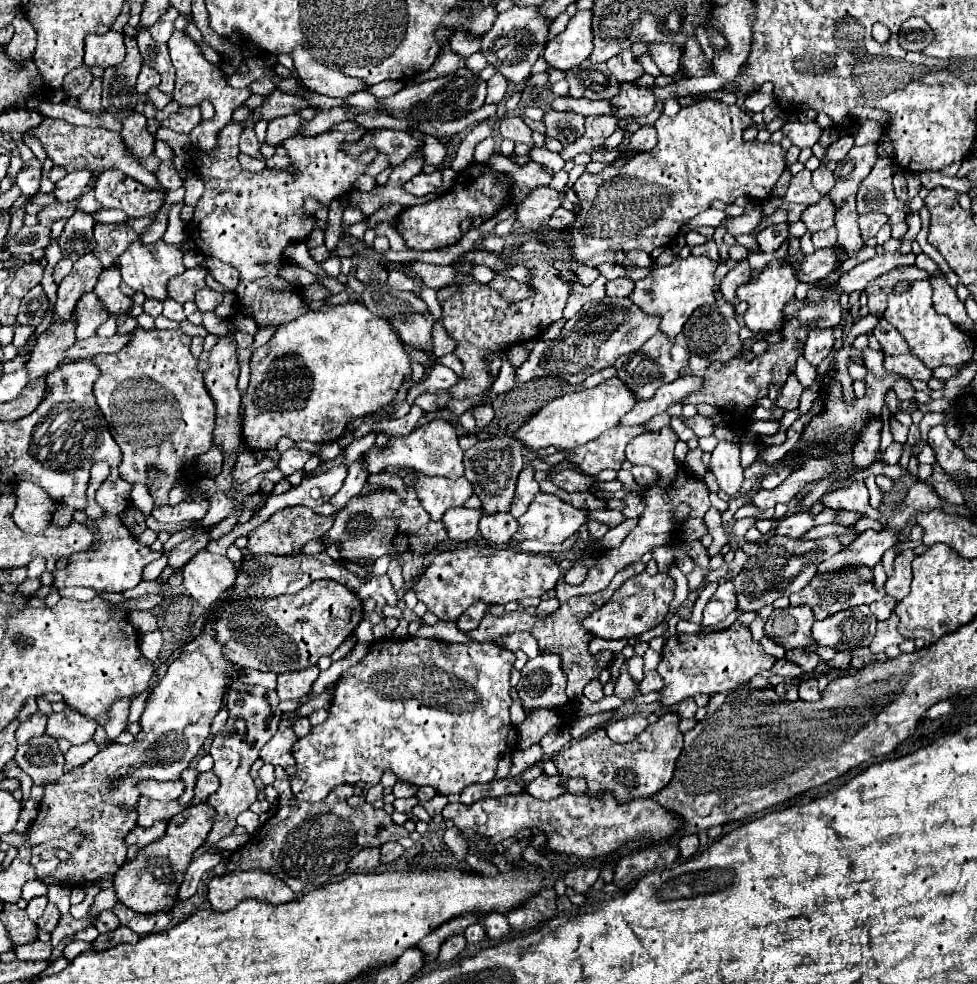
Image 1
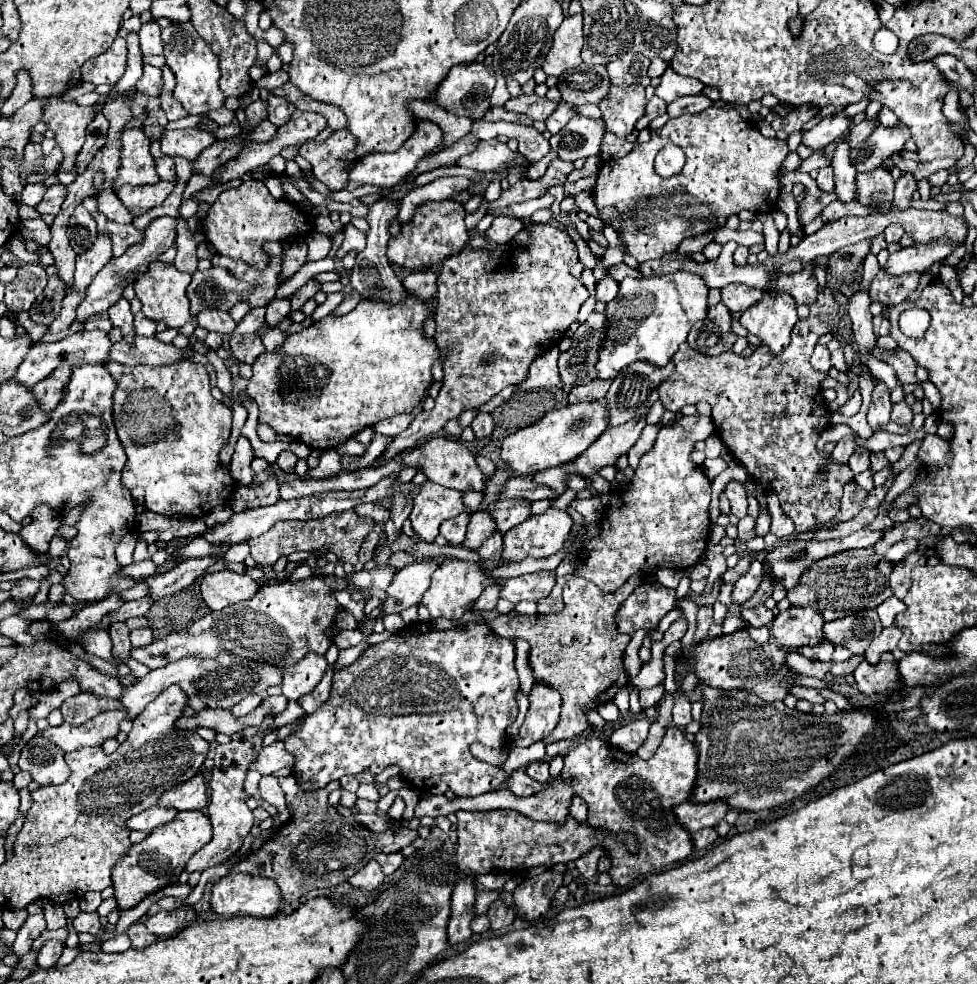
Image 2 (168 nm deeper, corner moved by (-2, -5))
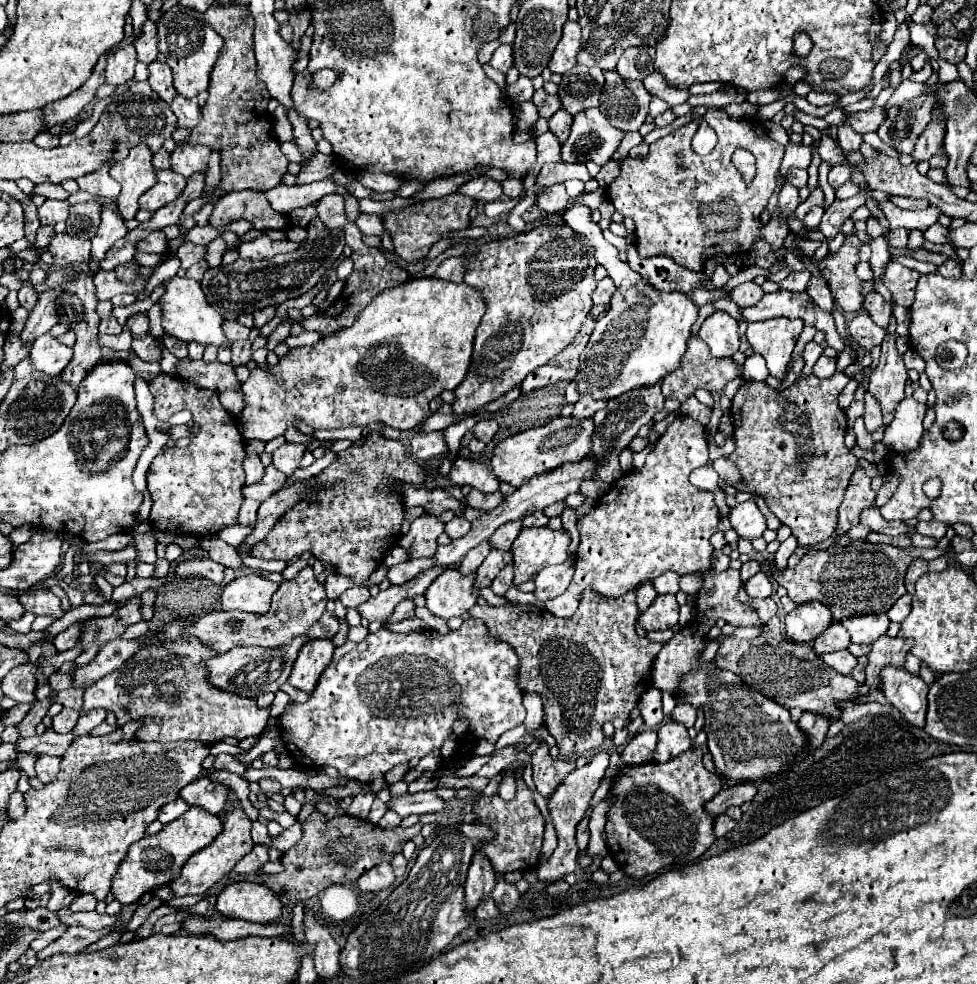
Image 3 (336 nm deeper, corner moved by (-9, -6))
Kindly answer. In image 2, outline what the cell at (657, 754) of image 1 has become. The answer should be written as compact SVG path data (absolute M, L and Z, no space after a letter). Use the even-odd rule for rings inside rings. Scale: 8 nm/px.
M669 727L665 737L647 761L637 754L625 753L613 745L603 735L589 737L565 755L565 767L561 779L569 781L573 791L581 795L589 805L587 823L593 827L617 831L631 831L639 839L639 853L629 855L625 847L617 841L607 841L605 851L611 859L609 875L615 885L625 887L637 877L659 873L671 865L679 865L693 851L691 835L675 823L671 807L689 799L693 789L697 769L697 751L691 741L683 737L683 731Z

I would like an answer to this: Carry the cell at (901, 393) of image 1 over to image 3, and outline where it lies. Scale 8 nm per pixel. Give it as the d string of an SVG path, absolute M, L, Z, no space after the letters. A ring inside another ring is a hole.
M904 398L896 406L894 420L886 426L884 432L884 446L898 454L906 454L916 450L922 438L922 422L926 416L926 404L920 404L914 398Z

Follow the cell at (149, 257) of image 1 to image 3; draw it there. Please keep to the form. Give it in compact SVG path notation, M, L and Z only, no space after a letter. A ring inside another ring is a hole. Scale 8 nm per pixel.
M174 276L172 280L166 282L166 292L160 298L160 304L164 308L164 316L162 316L162 326L166 330L166 334L176 336L184 342L200 342L204 346L212 344L212 346L226 346L228 338L222 332L222 324L224 324L224 316L218 314L206 300L200 284L196 280L190 278L178 278Z

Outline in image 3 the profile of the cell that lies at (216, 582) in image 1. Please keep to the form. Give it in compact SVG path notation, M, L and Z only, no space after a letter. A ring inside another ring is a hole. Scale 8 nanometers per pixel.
M238 576L222 592L222 610L242 610L252 614L266 614L278 584L262 576Z

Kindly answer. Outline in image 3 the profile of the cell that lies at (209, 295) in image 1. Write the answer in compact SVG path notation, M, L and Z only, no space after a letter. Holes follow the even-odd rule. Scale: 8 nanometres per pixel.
M232 320L232 322L224 322L224 334L230 342L236 342L236 340L246 340L248 338L248 332L250 328L246 328L244 324Z

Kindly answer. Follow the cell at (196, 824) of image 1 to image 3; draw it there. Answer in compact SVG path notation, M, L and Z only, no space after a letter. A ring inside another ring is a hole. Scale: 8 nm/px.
M192 806L184 816L166 824L158 834L144 836L140 842L134 842L130 846L126 858L120 862L118 872L114 874L110 892L120 904L130 904L130 902L136 902L142 894L152 892L154 888L160 888L172 882L174 878L180 876L184 862L194 852L208 846L220 834L220 830L222 830L222 822L216 814L210 814L204 808Z

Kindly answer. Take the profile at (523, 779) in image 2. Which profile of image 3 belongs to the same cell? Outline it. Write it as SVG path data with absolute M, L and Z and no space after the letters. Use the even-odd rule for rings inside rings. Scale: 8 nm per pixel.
M506 774L506 776L500 780L496 792L498 792L500 798L504 798L504 800L512 800L514 794L516 794L516 780L514 780L510 774Z

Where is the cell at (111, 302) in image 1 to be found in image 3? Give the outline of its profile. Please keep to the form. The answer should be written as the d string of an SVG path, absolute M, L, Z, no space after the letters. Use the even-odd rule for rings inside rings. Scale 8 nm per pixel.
M136 314L128 320L128 326L132 330L132 350L136 352L136 356L142 358L144 362L160 362L162 348L158 340L150 334L148 316Z

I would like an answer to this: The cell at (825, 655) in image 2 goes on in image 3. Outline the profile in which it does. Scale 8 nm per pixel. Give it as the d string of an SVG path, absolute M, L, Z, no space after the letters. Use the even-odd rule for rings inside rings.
M834 620L834 622L824 630L824 634L820 634L820 638L816 638L814 650L816 650L818 654L848 648L848 644L850 644L850 634L848 634L848 630L846 630L844 626L840 626L840 624L842 624L842 622Z

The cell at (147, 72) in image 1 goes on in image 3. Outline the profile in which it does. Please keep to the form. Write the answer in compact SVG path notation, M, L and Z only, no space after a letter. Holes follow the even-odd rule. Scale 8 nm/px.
M152 62L148 66L148 70L150 70L150 78L148 78L150 86L160 94L160 98L164 102L170 104L174 100L174 96L176 96L176 90L172 86L172 72L170 72L170 68L166 66L166 62Z

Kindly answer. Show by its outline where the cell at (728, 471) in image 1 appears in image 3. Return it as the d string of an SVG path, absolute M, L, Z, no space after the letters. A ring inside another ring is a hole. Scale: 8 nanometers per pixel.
M748 500L744 504L736 504L730 510L728 520L732 524L732 530L736 530L738 538L754 540L754 538L760 538L764 534L764 530L766 530L766 518L758 510L754 500Z

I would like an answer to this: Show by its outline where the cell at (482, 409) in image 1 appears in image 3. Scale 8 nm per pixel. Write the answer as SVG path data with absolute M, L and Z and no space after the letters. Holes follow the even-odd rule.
M480 420L480 422L476 422L476 426L472 428L472 434L474 434L474 438L476 438L476 440L490 442L490 440L494 438L496 430L498 430L496 420Z

